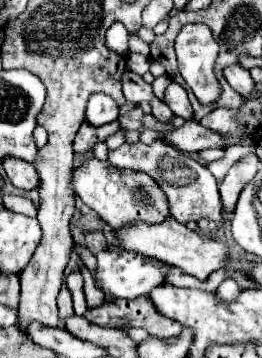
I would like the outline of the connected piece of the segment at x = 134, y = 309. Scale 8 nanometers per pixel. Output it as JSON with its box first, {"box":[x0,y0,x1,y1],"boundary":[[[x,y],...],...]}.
{"box":[84,296,182,336],"boundary":[[[140,296],[134,300],[104,300],[96,308],[88,308],[84,314],[86,320],[98,324],[98,326],[138,326],[148,330],[152,336],[178,336],[182,330],[182,324],[170,318],[164,318],[152,302],[148,302],[148,296]]]}

